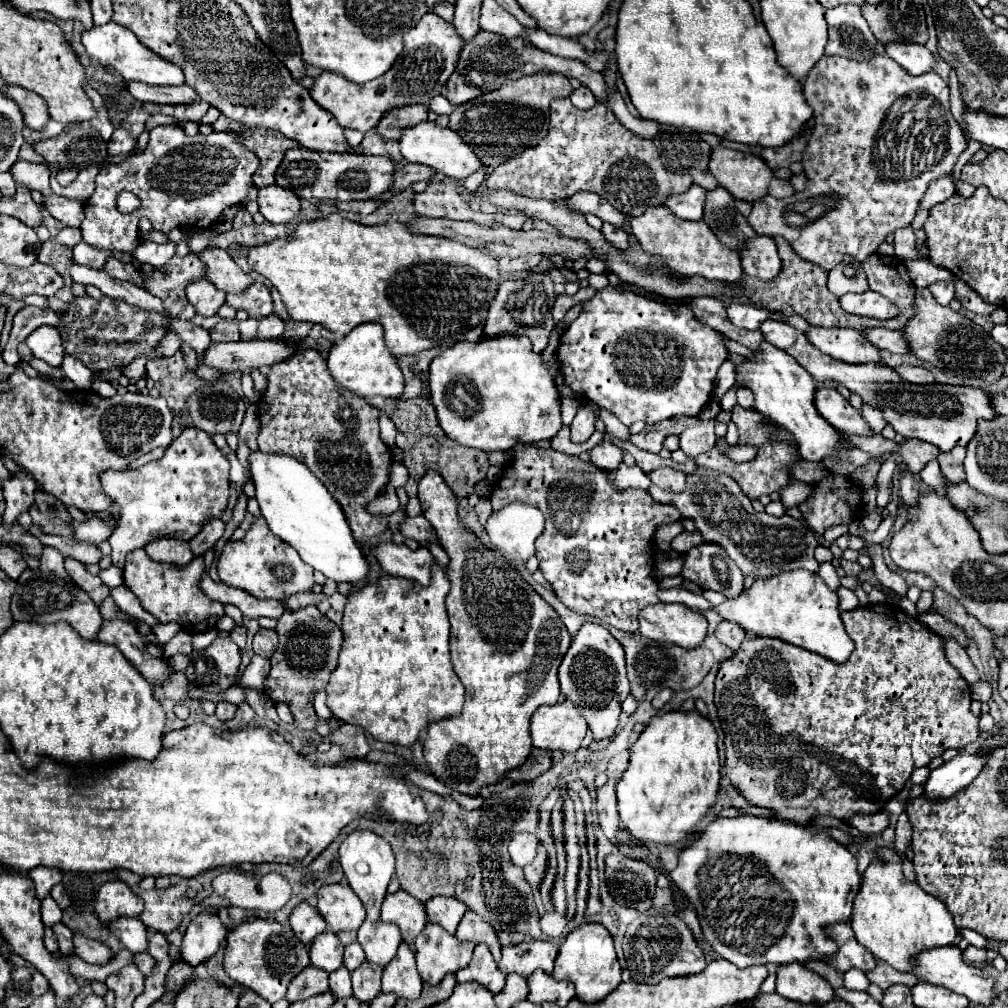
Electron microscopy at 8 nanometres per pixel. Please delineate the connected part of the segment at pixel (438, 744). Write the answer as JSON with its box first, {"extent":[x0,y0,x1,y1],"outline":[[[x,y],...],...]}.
{"extent":[418,472,570,796],"outline":[[[428,472],[418,482],[418,498],[422,502],[422,514],[432,524],[440,546],[446,550],[450,562],[446,568],[450,580],[450,592],[446,596],[446,612],[450,620],[450,654],[456,674],[466,686],[464,712],[450,716],[428,726],[424,740],[424,758],[428,770],[450,784],[462,794],[478,796],[480,788],[494,784],[504,772],[524,762],[524,756],[532,750],[530,718],[542,704],[556,704],[560,698],[558,666],[570,648],[570,634],[560,620],[558,612],[518,574],[518,570],[500,556],[500,552],[482,544],[460,520],[458,520],[458,498],[454,492],[436,476]]]}

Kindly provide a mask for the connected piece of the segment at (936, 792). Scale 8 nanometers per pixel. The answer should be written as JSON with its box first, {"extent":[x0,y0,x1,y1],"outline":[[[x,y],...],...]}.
{"extent":[926,752,986,798],"outline":[[[974,752],[974,754],[960,754],[948,762],[944,762],[940,768],[930,772],[930,778],[926,780],[926,796],[928,798],[948,798],[954,792],[968,786],[986,766],[986,754]]]}

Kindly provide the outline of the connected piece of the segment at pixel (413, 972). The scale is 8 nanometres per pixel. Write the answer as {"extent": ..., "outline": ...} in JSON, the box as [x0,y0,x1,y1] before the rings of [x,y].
{"extent":[382,942,422,1000],"outline":[[[404,942],[398,946],[398,954],[394,956],[394,960],[384,966],[382,992],[392,992],[408,1000],[416,1000],[422,992],[422,980],[414,964],[414,954]]]}

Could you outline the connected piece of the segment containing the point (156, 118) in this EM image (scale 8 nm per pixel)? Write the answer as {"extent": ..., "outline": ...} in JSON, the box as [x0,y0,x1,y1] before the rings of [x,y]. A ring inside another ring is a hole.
{"extent":[144,114,176,130],"outline":[[[150,114],[150,116],[146,118],[144,130],[152,130],[152,128],[156,128],[156,126],[160,126],[160,124],[174,124],[174,122],[176,122],[176,118],[172,118],[172,116],[164,116],[164,114]]]}

